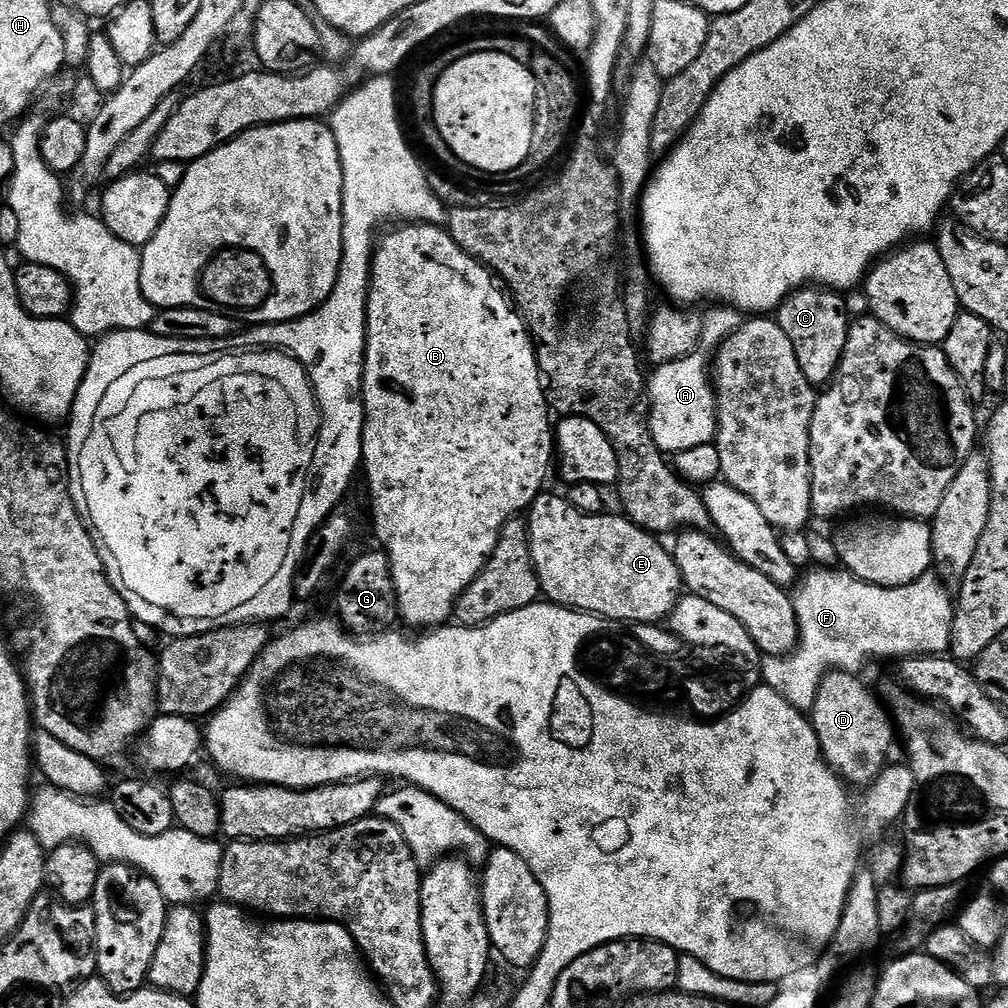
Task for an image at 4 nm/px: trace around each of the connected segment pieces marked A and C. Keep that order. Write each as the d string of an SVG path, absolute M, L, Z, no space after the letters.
M727 306L709 307L708 313L703 313L702 334L700 335L700 346L687 356L680 356L665 364L655 365L646 380L646 391L648 394L648 429L665 454L675 454L682 450L694 450L694 446L706 446L713 443L716 438L716 398L712 391L710 379L710 357L715 353L717 347L728 335L742 323L741 313L735 308Z
M823 286L797 288L780 303L774 319L782 326L786 338L790 338L798 366L802 366L802 374L806 374L806 382L814 386L831 384L848 337L850 316L844 296L839 291Z

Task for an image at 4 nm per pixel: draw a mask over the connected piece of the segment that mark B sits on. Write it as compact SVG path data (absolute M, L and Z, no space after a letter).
M405 223L388 231L379 237L375 245L372 253L372 278L368 282L362 472L363 475L364 472L368 475L376 536L384 543L382 551L390 562L399 619L416 628L412 630L431 630L447 625L453 619L456 599L472 585L492 557L506 521L519 517L531 508L537 496L545 491L544 479L548 476L548 467L551 464L553 467L554 464L554 424L553 421L548 421L550 409L536 361L536 345L532 343L532 336L523 318L506 295L505 289L494 279L493 273L479 260L466 254L443 227Z

